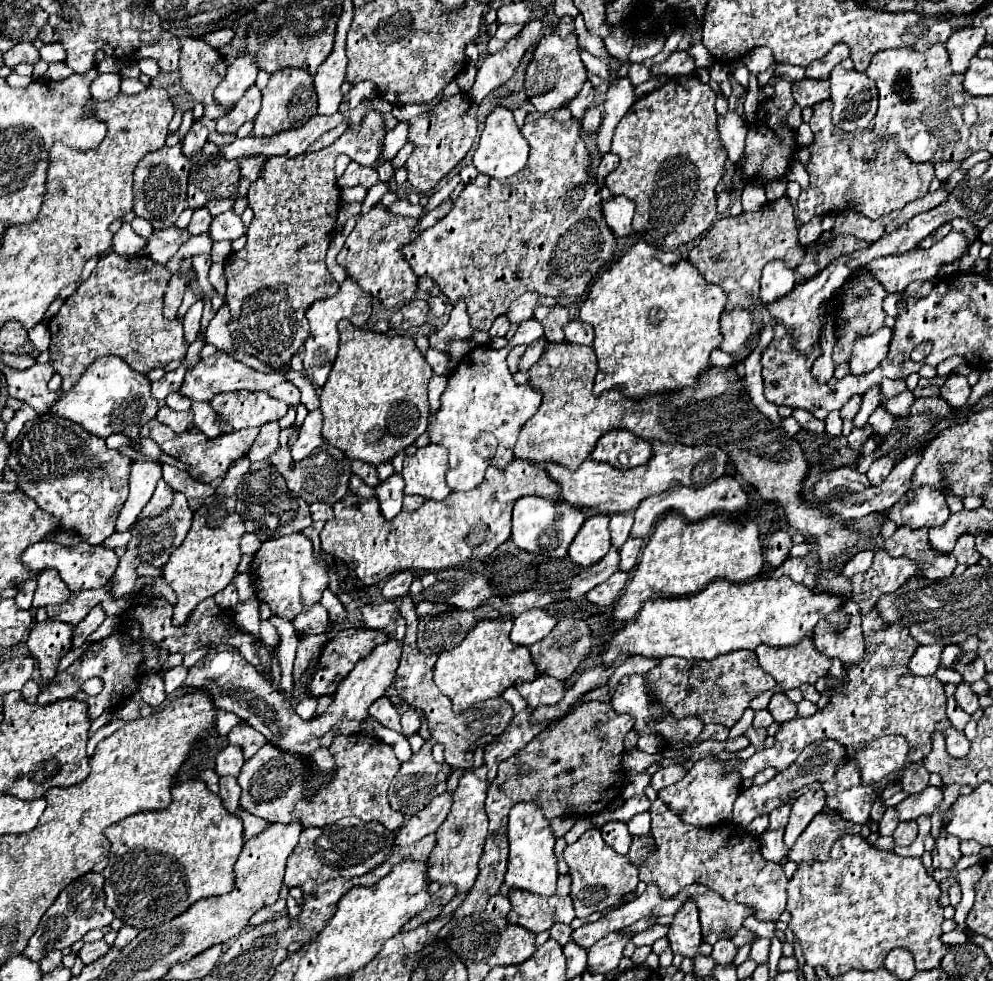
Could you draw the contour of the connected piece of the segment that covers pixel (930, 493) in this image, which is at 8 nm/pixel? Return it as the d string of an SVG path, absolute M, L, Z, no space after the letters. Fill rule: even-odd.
M929 486L915 488L911 496L905 494L889 510L885 510L885 516L891 522L897 526L907 526L911 530L943 526L949 514L951 512L947 508L943 492Z

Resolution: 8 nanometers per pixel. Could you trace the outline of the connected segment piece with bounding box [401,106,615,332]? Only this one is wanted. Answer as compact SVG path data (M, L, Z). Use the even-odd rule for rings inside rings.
M563 106L563 122L559 122L559 118L549 118L549 116L539 116L539 114L529 114L525 120L525 126L521 128L521 134L525 136L525 140L529 142L529 160L525 164L523 170L519 170L517 174L513 174L507 180L495 180L495 178L487 178L483 174L479 174L473 182L465 184L463 192L459 194L459 198L453 202L451 212L439 220L435 226L427 228L417 240L409 242L405 248L401 248L401 254L405 256L405 260L409 262L411 270L415 276L429 276L433 282L437 282L437 286L441 288L441 292L449 298L451 304L457 304L459 300L463 300L467 304L467 312L471 318L471 326L473 330L481 330L481 332L489 332L493 320L501 314L507 312L509 304L519 298L525 292L537 292L541 296L581 296L585 292L585 288L597 278L597 274L611 262L613 252L615 252L615 236L609 230L609 226L605 226L603 214L601 214L601 194L599 194L599 184L589 178L589 154L585 148L585 142L579 134L579 120L575 120L569 110Z

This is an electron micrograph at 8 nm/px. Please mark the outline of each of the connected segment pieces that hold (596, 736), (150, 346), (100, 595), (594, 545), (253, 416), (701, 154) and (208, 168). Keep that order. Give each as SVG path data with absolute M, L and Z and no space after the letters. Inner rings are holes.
M605 702L581 704L565 720L547 726L523 750L499 764L497 778L491 782L485 800L489 834L479 862L481 872L465 902L455 910L453 920L463 918L473 910L483 910L489 898L501 890L509 854L507 814L517 802L539 802L549 820L565 814L597 816L609 808L627 782L627 774L621 766L625 754L623 740L633 730L633 724L629 714L617 714Z
M109 252L105 254L105 258L99 260L91 276L63 302L59 314L49 320L49 332L53 338L49 354L55 372L63 376L61 390L73 388L73 382L77 382L87 366L101 356L117 356L142 374L147 374L152 369L164 368L171 360L185 358L187 344L183 338L183 324L177 318L163 318L163 296L169 280L171 272L163 264L153 262L149 256L119 256Z
M97 588L97 590L83 590L81 594L71 594L65 606L47 606L45 610L51 620L59 620L59 622L75 626L85 618L85 614L93 606L101 606L107 616L117 616L121 614L121 610L125 610L127 600L125 598L115 600L107 594L105 588Z
M593 514L587 518L587 522L577 532L577 538L569 546L567 554L569 558L587 568L597 564L609 550L609 516L605 514Z
M239 390L233 394L217 394L211 406L217 410L223 432L235 432L251 426L263 426L271 420L281 420L287 414L287 404L271 398L267 392Z
M695 76L671 78L665 86L639 98L631 106L629 114L625 114L625 118L619 122L613 136L611 152L621 158L621 164L607 176L605 186L611 192L623 194L635 202L633 230L647 232L655 228L657 242L667 248L693 242L707 232L717 218L715 186L723 176L727 152L719 140L715 100L717 92Z
M197 156L193 158L189 172L189 190L187 204L189 208L203 208L209 200L231 198L239 190L241 168L237 162L229 162L215 156Z

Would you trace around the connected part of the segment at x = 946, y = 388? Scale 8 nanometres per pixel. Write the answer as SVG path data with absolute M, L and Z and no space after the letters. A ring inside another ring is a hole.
M951 374L947 378L947 382L941 386L941 398L951 406L951 408L959 408L967 402L971 394L971 386L967 382L965 376L957 376L957 374Z

